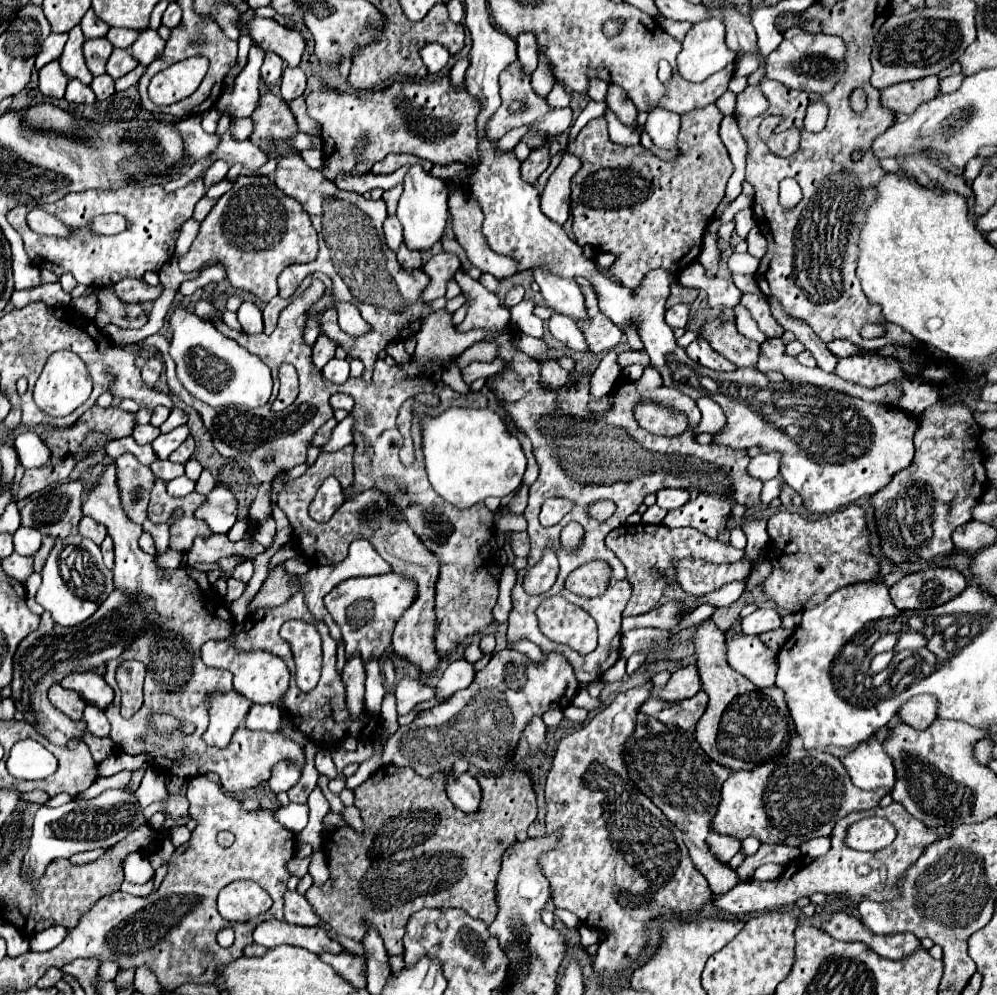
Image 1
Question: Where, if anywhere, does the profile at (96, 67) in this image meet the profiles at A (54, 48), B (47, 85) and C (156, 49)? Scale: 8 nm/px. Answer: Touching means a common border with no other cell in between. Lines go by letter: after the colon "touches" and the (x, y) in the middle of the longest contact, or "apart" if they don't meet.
A: apart
B: apart
C: apart

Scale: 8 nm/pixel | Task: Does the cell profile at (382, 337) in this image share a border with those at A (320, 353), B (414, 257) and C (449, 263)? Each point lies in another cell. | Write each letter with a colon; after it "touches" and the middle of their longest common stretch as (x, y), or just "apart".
A: touches (330, 338)
B: touches (402, 266)
C: touches (426, 286)

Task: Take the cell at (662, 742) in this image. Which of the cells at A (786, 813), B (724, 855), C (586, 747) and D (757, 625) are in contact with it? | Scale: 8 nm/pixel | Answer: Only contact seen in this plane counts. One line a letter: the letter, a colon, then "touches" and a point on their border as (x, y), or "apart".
A: touches (718, 800)
B: touches (712, 852)
C: touches (661, 809)
D: apart

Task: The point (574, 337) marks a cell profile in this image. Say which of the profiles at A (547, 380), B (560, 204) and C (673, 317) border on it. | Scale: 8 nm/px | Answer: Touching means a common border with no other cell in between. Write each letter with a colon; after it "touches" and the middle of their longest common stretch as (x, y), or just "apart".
A: apart
B: apart
C: apart

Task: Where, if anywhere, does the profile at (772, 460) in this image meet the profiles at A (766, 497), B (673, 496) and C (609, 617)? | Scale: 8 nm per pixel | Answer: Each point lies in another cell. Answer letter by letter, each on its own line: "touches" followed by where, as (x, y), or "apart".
A: touches (770, 479)
B: apart
C: touches (750, 474)

